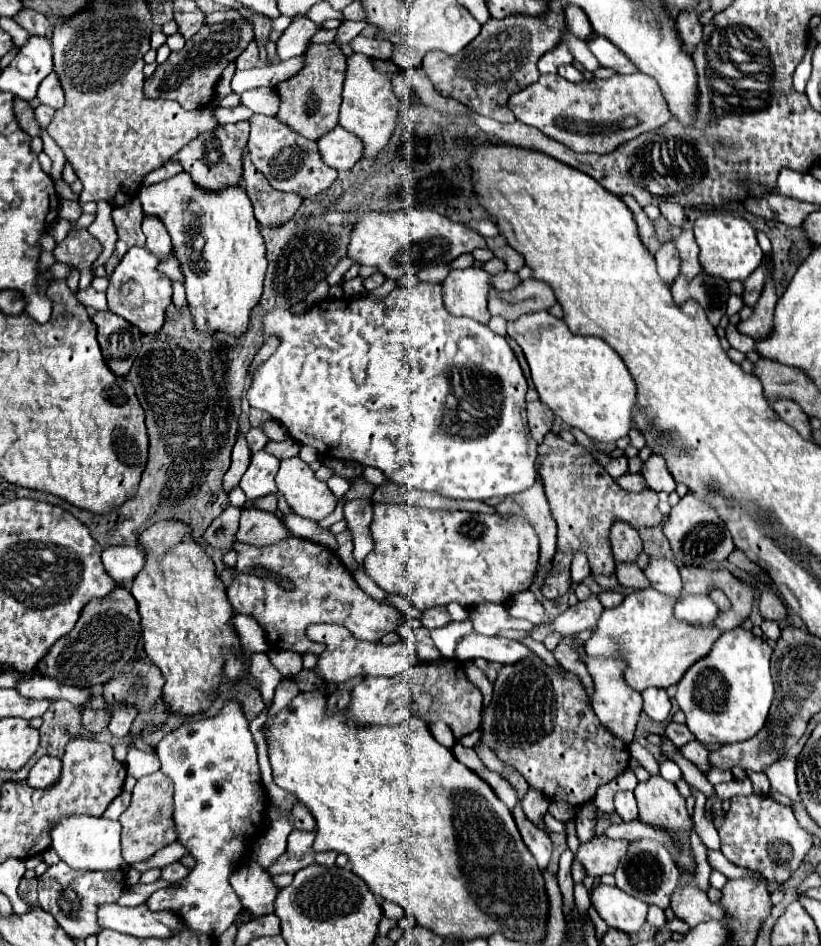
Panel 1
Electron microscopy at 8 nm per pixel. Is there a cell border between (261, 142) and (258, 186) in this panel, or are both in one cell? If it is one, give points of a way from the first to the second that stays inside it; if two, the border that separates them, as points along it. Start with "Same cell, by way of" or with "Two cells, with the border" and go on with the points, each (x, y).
Two cells, with the border (246, 151), (249, 153), (254, 167), (268, 180), (271, 188), (277, 189), (279, 192), (299, 195), (303, 200)

